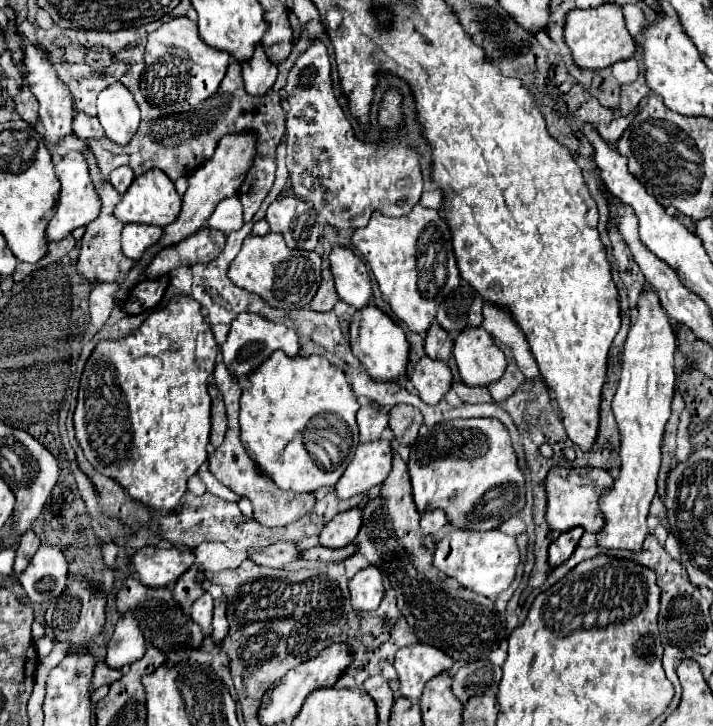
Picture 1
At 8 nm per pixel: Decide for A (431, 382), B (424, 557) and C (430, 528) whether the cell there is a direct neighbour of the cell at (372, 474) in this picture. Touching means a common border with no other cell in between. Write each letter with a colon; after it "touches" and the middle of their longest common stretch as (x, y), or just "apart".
A: apart
B: touches (391, 466)
C: apart

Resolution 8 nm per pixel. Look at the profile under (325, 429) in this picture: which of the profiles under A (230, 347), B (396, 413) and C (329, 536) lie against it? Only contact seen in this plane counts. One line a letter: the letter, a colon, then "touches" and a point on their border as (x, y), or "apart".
A: touches (270, 355)
B: apart
C: apart

